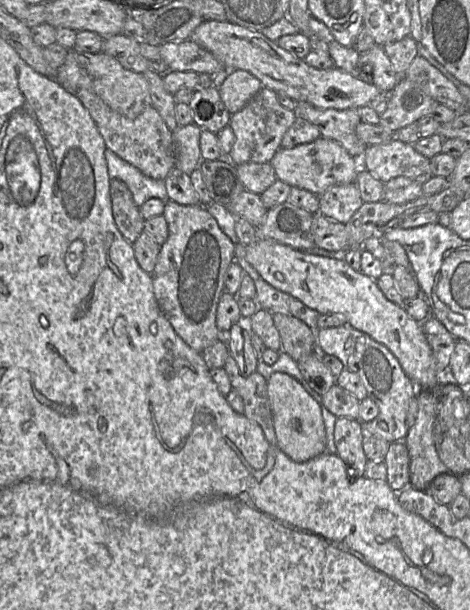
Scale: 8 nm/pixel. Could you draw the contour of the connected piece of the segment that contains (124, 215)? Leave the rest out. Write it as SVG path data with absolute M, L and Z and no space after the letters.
M110 180L110 196L114 221L122 236L134 244L144 231L144 221L140 209L134 203L127 185L118 180Z

